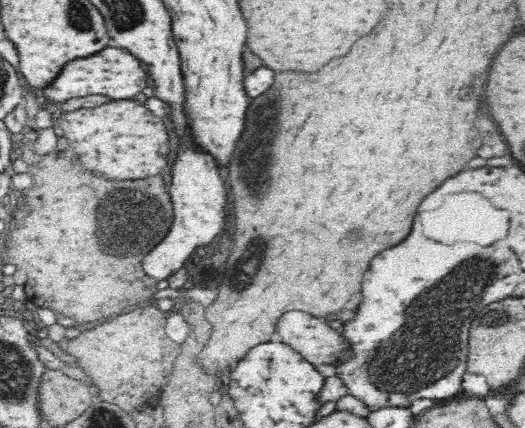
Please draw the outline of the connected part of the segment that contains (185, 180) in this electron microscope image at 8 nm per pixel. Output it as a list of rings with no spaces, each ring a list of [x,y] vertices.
[[[185,147],[178,155],[168,191],[173,203],[173,222],[165,238],[144,256],[142,263],[144,271],[159,280],[172,277],[188,262],[195,245],[209,244],[221,232],[225,217],[225,187],[213,159]]]

